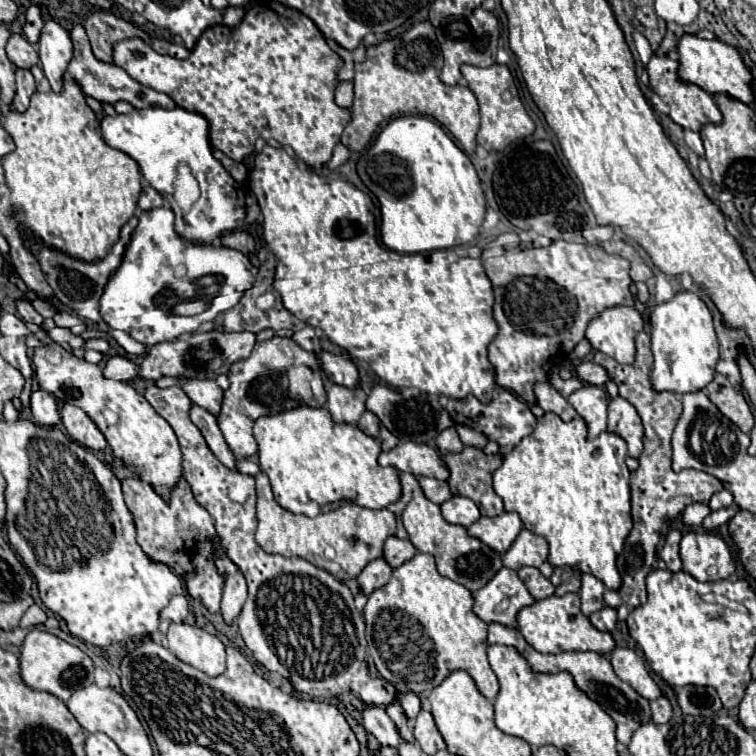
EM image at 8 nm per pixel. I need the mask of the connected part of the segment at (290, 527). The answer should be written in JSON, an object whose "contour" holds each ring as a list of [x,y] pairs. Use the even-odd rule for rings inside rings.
{"contour":[[[264,473],[256,475],[256,493],[258,493],[258,531],[256,543],[266,553],[276,553],[284,557],[302,557],[312,565],[326,569],[340,581],[356,579],[360,571],[372,559],[382,557],[384,541],[390,535],[396,535],[396,517],[388,509],[366,509],[354,503],[346,503],[344,507],[320,513],[318,517],[296,515],[274,499],[270,481]]]}

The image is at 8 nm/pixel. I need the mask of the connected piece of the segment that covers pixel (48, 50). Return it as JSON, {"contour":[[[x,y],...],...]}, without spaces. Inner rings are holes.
{"contour":[[[46,19],[42,27],[38,39],[38,55],[40,55],[42,71],[50,81],[52,91],[60,91],[62,75],[66,73],[66,67],[72,59],[72,41],[68,31],[54,19]]]}

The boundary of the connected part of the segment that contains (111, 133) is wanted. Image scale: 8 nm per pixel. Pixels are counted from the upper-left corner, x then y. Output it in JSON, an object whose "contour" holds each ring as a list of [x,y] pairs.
{"contour":[[[150,107],[134,109],[128,115],[104,117],[100,127],[104,141],[110,147],[128,153],[140,165],[142,175],[158,193],[170,195],[170,189],[174,189],[174,181],[178,177],[180,163],[192,169],[192,175],[200,185],[200,197],[190,207],[190,211],[184,213],[182,237],[186,241],[210,243],[214,237],[220,237],[222,233],[230,233],[242,227],[246,217],[246,187],[236,183],[232,175],[224,169],[224,165],[212,155],[208,139],[210,125],[204,115],[186,111],[182,107],[174,109]]]}

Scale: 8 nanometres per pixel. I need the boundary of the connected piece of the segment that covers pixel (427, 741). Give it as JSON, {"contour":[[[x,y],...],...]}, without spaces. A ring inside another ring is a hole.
{"contour":[[[420,711],[420,715],[416,717],[416,727],[414,727],[414,737],[418,741],[418,745],[422,747],[422,751],[426,755],[434,755],[440,749],[446,749],[446,743],[434,723],[434,717],[430,711]]]}

